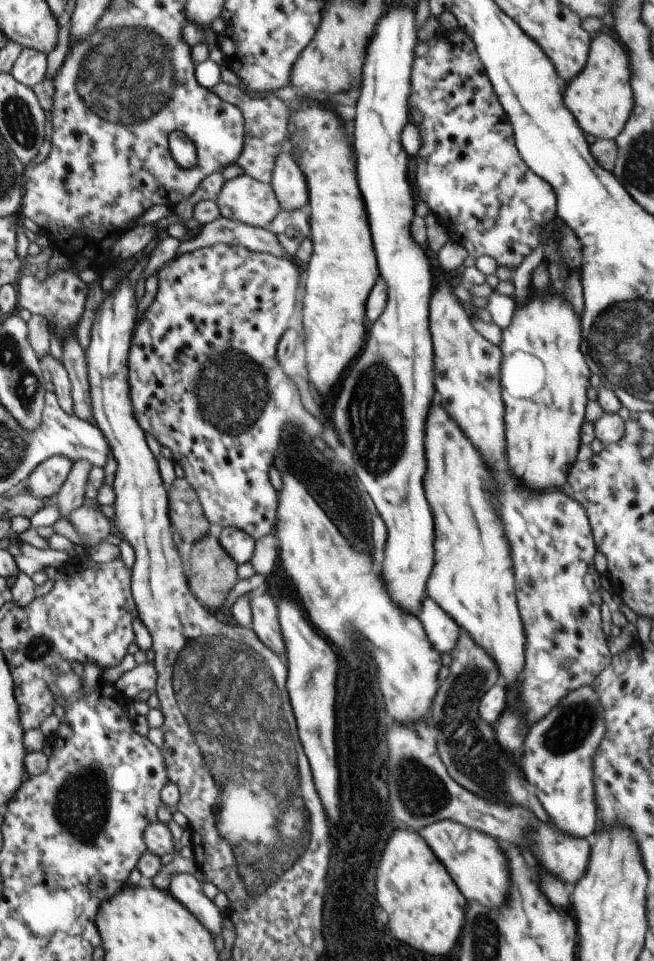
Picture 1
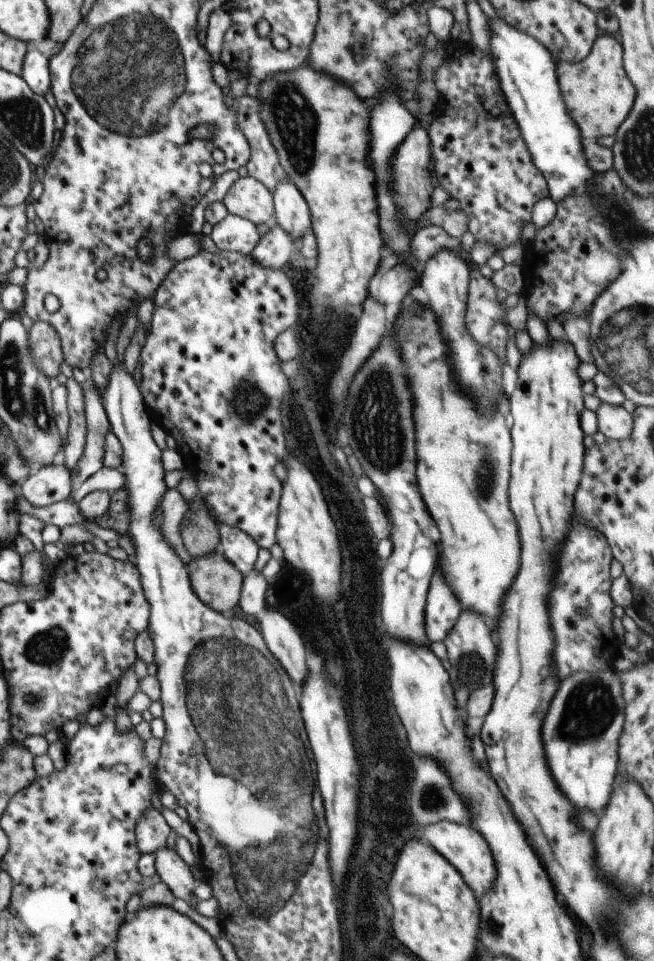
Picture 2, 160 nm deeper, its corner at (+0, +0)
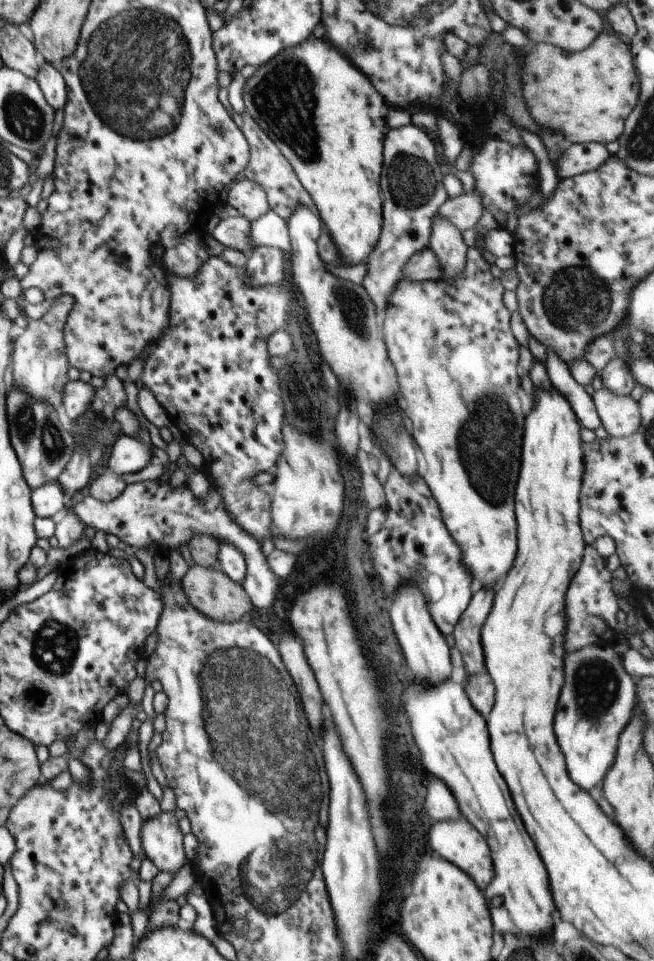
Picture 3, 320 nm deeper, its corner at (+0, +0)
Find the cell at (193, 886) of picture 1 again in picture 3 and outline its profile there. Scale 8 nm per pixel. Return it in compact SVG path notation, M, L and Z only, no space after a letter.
M173 806L157 817L146 819L141 825L141 846L160 871L177 873L186 864L182 846L182 832Z

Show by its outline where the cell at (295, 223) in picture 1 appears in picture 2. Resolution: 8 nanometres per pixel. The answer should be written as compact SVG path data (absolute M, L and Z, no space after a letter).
M273 221L270 230L261 236L249 255L264 268L282 270L290 262L290 255L296 249L296 244L299 244L299 241Z

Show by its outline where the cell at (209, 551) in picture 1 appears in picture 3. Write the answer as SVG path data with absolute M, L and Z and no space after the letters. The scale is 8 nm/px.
M196 564L190 566L182 579L181 587L189 603L198 610L198 612L201 612L209 619L221 623L238 622L244 614L252 612L255 608L242 584L233 581L222 570L207 569L206 567L201 567Z

